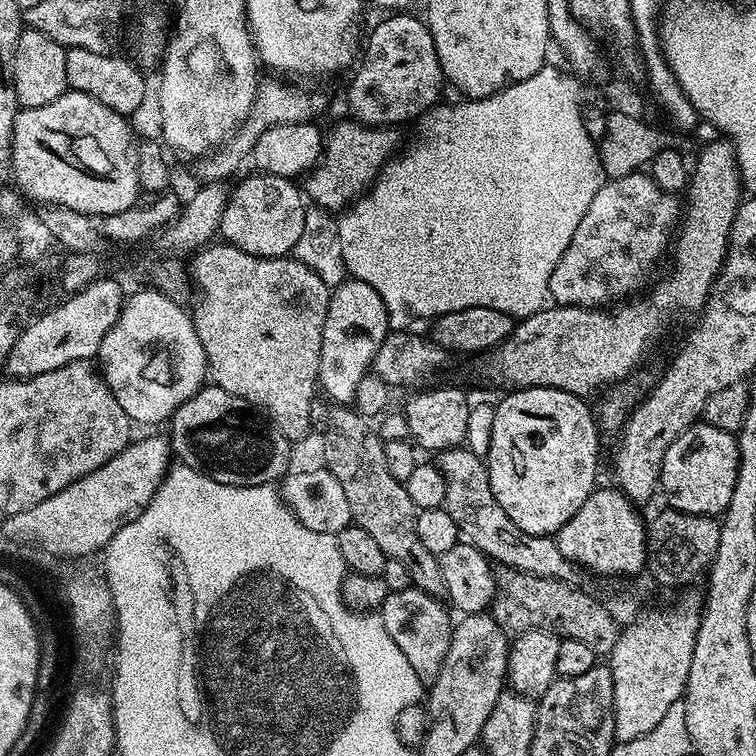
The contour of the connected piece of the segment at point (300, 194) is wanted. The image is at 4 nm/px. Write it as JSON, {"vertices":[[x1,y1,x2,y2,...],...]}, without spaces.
{"vertices":[[257,171,255,175,246,177,237,188,231,189,226,210,222,210,219,235,227,243,255,256,288,256,301,237,306,223,305,193,298,187,295,179,287,176,271,176,269,172,261,171]]}

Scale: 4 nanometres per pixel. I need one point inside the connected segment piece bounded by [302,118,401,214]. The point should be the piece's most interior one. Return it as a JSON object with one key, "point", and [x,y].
{"point":[336,181]}

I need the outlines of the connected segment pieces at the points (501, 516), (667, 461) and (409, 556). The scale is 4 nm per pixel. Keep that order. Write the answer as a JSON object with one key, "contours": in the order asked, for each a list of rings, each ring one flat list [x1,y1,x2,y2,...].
{"contours":[[[468,446,447,448,439,453,438,467,446,482,444,507,448,509,450,518,454,518,461,537,467,543,479,548,489,561,497,562,503,567,513,568,519,572,532,572,542,578,575,581,574,578,578,575,576,565,564,557,562,550,558,550,552,536,526,534,526,530,510,522,506,510,502,510,502,506,498,506,494,498,487,463,481,457,479,460]],[[697,422,692,424,685,430,682,434,678,434,678,438,674,438,674,442,670,442,670,450,666,450,664,455,664,460,660,463,660,482,659,487,662,489,662,496,664,496,668,501,666,501,667,507,677,508,679,512,685,512,686,514,698,514,699,516,715,516,719,517,728,508,728,503,730,502,730,494,734,494,734,482,738,478,738,442,736,441,735,435,733,433,722,430,718,426,713,424,706,424,703,422]],[[335,405,330,410,322,442,322,462,341,483,346,502,350,505,353,523,369,531,389,560,402,562,402,566,410,573,413,587,435,596,443,595,444,583,439,557,427,550,422,542,418,542,418,510,411,501,403,481,391,477,386,468,383,439,376,436,368,426,369,421,355,409]]]}

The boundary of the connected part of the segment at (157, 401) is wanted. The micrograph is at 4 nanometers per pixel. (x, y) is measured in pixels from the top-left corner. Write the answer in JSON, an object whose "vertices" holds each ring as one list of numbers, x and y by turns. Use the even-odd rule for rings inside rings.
{"vertices":[[155,290,136,292,124,301,124,309,120,312,118,322,102,338,102,346,98,353,99,371,102,373,108,389,118,398,118,406,126,410,128,417,137,425,160,424,172,419,176,410,187,399,206,384,208,376,208,359,204,353,202,342,192,325,191,315,180,309,181,305]]}

